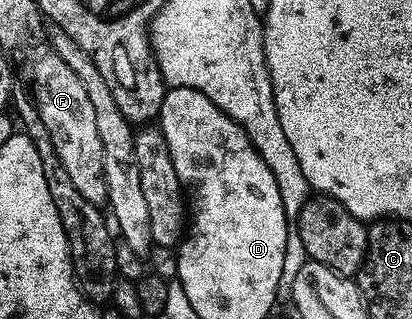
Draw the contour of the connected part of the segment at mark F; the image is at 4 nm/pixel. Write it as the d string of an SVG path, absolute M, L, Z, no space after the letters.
M52 50L41 52L33 60L33 89L31 89L33 101L37 106L39 116L43 118L43 123L50 131L52 145L55 152L63 162L63 167L67 170L68 177L71 178L72 185L75 186L88 202L95 205L104 205L107 201L107 182L103 174L103 150L99 142L99 129L95 126L95 110L91 107L91 98L87 98L87 89L83 87L83 82L75 75L75 70L63 62L57 53Z

